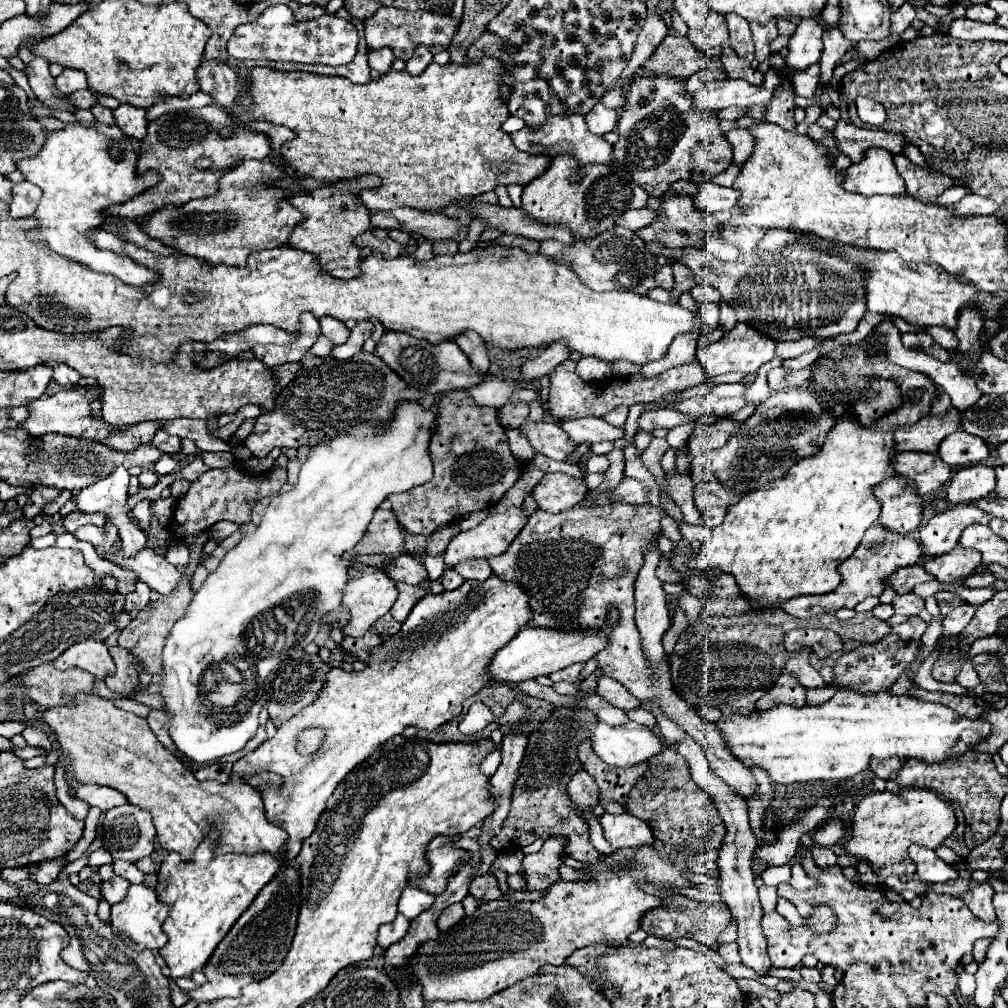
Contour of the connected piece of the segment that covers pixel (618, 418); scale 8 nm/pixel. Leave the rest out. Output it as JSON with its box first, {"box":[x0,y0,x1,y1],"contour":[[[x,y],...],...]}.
{"box":[604,408,628,428],"contour":[[[614,408],[604,416],[604,420],[616,428],[624,428],[624,422],[628,418],[628,408]]]}

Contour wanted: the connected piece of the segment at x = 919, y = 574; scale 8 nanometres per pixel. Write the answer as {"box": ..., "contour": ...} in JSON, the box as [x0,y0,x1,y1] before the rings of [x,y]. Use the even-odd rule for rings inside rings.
{"box":[886,564,934,594],"contour":[[[916,564],[916,566],[900,568],[898,572],[894,572],[894,574],[886,580],[886,586],[894,588],[896,594],[910,594],[916,584],[928,582],[928,580],[934,580],[934,576],[928,574],[922,566]]]}

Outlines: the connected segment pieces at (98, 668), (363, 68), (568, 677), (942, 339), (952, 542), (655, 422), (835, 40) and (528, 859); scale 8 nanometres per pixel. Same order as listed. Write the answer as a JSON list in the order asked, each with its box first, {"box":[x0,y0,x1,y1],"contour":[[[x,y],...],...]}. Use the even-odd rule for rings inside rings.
[{"box":[64,640,114,678],"contour":[[[86,640],[72,644],[64,652],[64,668],[82,668],[98,678],[104,678],[114,670],[114,662],[108,654],[108,646],[104,642]]]},{"box":[298,8,370,82],"contour":[[[340,8],[335,14],[340,18],[351,21],[357,29],[358,36],[360,36],[360,46],[356,53],[356,58],[352,60],[352,64],[348,66],[304,66],[298,64],[300,70],[308,70],[314,74],[326,74],[326,76],[346,76],[352,82],[368,82],[370,80],[370,66],[368,66],[368,48],[366,48],[366,40],[364,35],[364,22],[351,16],[351,14],[344,8]]]},{"box":[550,664,584,682],"contour":[[[572,664],[572,666],[564,668],[564,670],[552,672],[552,674],[550,674],[550,678],[552,678],[554,682],[560,682],[560,680],[574,682],[574,680],[578,680],[578,674],[580,674],[580,670],[582,670],[582,668],[584,668],[584,664]]]},{"box":[924,326,958,350],"contour":[[[936,326],[936,328],[924,328],[936,342],[940,342],[946,350],[954,350],[956,346],[958,346],[958,340],[956,340],[956,336],[954,336],[954,330],[950,330],[950,328],[940,328],[940,326]]]},{"box":[920,506,992,556],"contour":[[[954,506],[948,512],[932,516],[920,528],[920,544],[928,556],[942,556],[948,554],[958,546],[958,538],[962,530],[970,524],[988,524],[992,516],[982,512],[980,508],[968,506]]]},{"box":[638,408,690,430],"contour":[[[674,408],[644,412],[644,414],[638,418],[638,426],[640,426],[642,430],[674,428],[674,426],[680,426],[680,424],[686,424],[686,422],[690,422],[690,416],[684,416],[684,414],[680,414],[678,410],[674,410]]]},{"box":[820,28,852,110],"contour":[[[832,28],[832,30],[826,30],[824,36],[822,36],[822,42],[824,42],[824,50],[822,50],[822,58],[820,58],[820,68],[822,68],[822,84],[824,84],[824,90],[828,92],[830,96],[830,102],[834,104],[834,108],[840,110],[840,92],[836,88],[830,86],[830,80],[832,80],[832,70],[834,66],[844,58],[844,54],[852,48],[852,42],[846,40],[842,36],[842,32],[838,28]]]},{"box":[520,838,564,892],"contour":[[[548,838],[540,852],[528,854],[522,860],[520,874],[526,882],[526,892],[546,890],[550,884],[558,880],[558,866],[562,864],[560,856],[564,854],[564,840],[562,838]]]}]

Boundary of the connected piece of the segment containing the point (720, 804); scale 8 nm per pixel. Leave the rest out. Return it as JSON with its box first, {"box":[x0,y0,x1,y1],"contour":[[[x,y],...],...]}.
{"box":[640,700,770,978],"contour":[[[646,700],[640,704],[640,708],[648,710],[654,714],[658,726],[660,726],[660,734],[664,736],[666,744],[672,746],[680,756],[686,758],[688,766],[690,766],[690,774],[692,774],[692,780],[710,794],[710,798],[714,800],[718,812],[720,812],[720,818],[724,820],[726,824],[726,830],[728,834],[724,836],[724,846],[720,848],[718,852],[718,890],[720,890],[720,898],[726,902],[726,906],[730,908],[732,912],[732,918],[738,922],[738,946],[740,946],[740,956],[742,956],[742,962],[746,966],[750,966],[760,978],[768,976],[770,974],[770,960],[768,960],[768,954],[766,954],[766,940],[764,940],[764,934],[762,934],[762,928],[760,928],[760,920],[764,916],[762,908],[760,908],[760,900],[758,900],[758,888],[754,884],[754,870],[752,870],[752,852],[754,848],[758,846],[756,844],[756,838],[750,830],[750,824],[748,824],[748,808],[744,804],[744,800],[740,800],[740,796],[736,796],[736,792],[732,792],[732,788],[728,788],[728,784],[724,784],[724,780],[720,780],[710,768],[708,768],[708,760],[706,760],[706,754],[704,750],[700,748],[700,744],[696,744],[696,740],[692,740],[674,720],[670,720],[668,716],[664,716],[664,710],[660,708],[658,700]]]}

